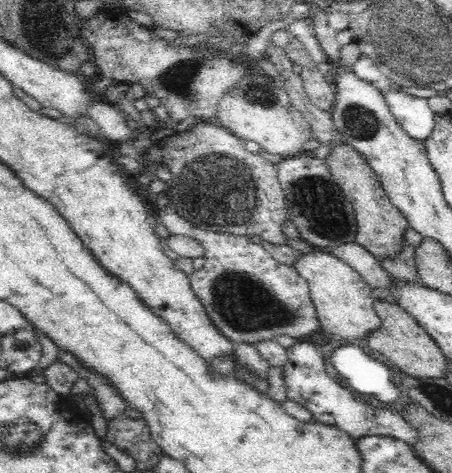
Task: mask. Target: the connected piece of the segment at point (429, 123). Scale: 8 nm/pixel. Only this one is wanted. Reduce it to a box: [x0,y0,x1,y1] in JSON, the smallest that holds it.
[384,89,434,143]

